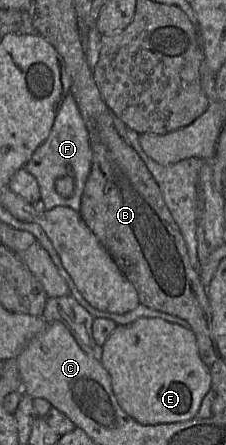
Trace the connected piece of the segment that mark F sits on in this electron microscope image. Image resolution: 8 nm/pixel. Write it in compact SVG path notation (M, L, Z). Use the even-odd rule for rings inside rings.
M68 93L60 105L49 136L34 151L31 159L24 165L24 168L38 182L41 200L46 211L57 206L63 206L79 213L81 197L86 180L90 174L91 164L92 150L88 131L75 98L72 94ZM66 176L70 177L74 182L74 191L70 197L62 197L55 190L56 180Z

